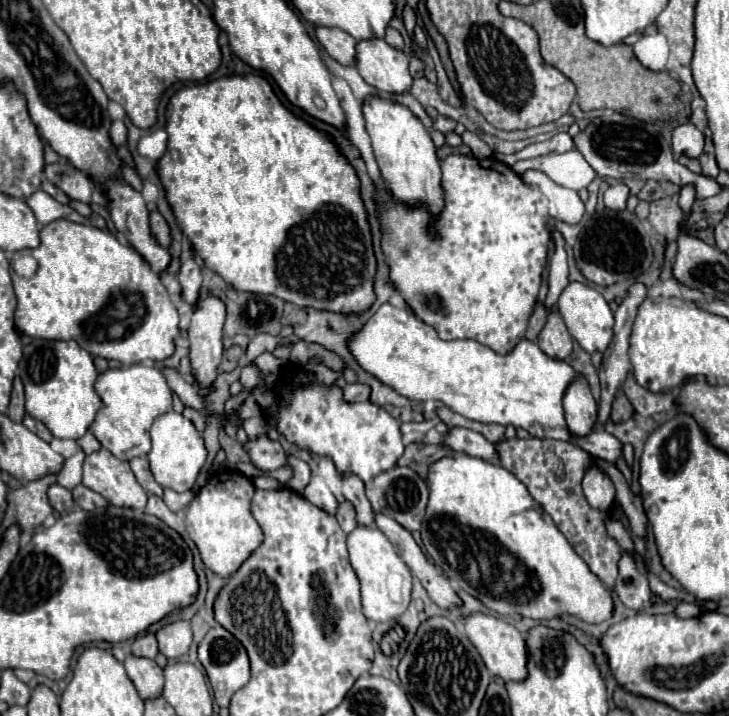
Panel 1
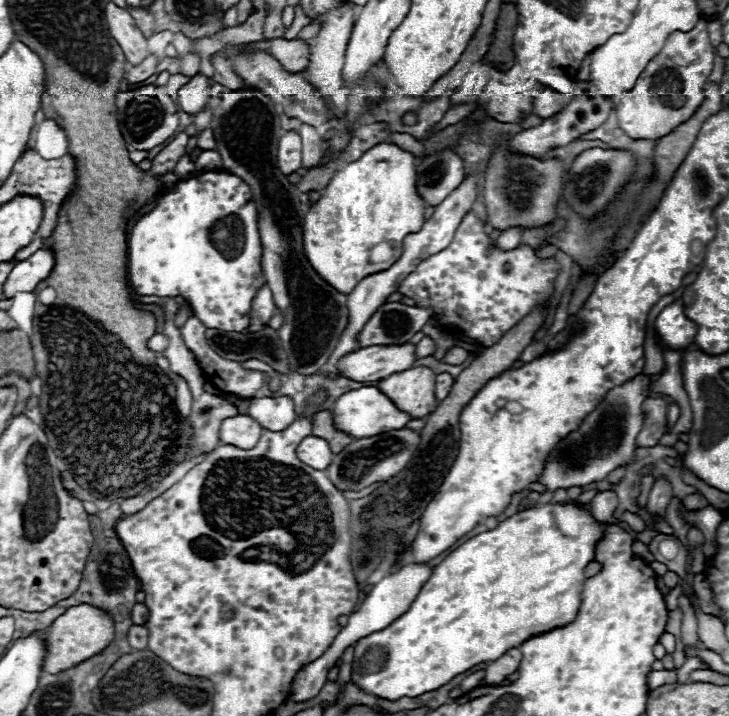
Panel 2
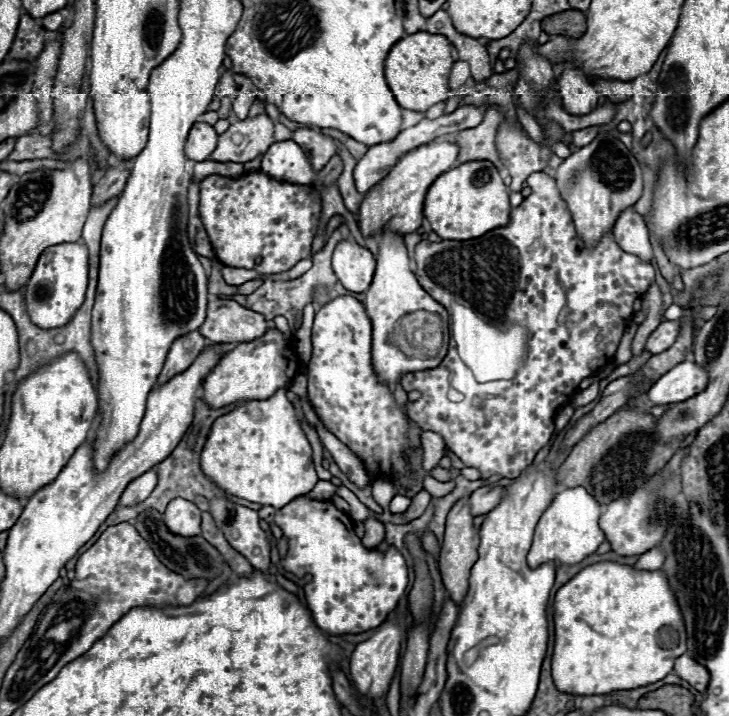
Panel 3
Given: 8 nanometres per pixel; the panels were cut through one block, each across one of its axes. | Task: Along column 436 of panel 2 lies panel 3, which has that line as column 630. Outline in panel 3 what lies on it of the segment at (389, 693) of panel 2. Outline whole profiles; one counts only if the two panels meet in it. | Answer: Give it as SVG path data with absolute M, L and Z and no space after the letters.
M598 562L592 566L586 566L580 570L574 578L570 578L554 596L554 654L552 654L552 678L554 684L560 692L570 692L570 694L608 694L612 690L630 690L638 686L646 686L652 682L658 682L666 678L674 670L674 662L678 656L686 652L686 646L680 644L678 648L662 648L660 646L660 628L662 626L680 626L680 632L684 630L684 620L680 606L676 602L676 596L672 594L668 578L664 578L664 570L636 570L634 566L628 564L618 564L618 562Z

